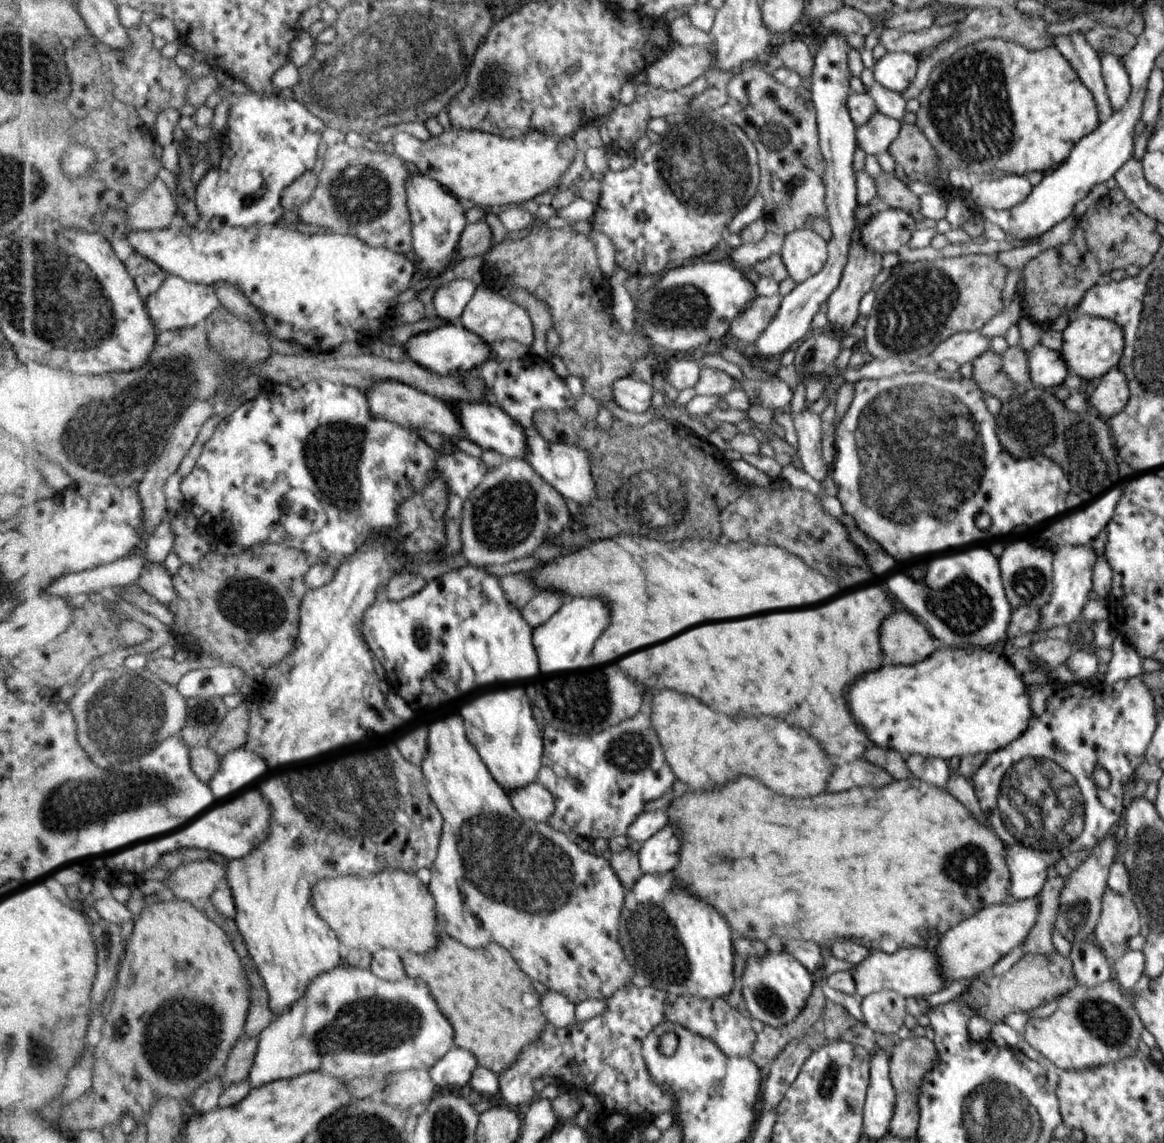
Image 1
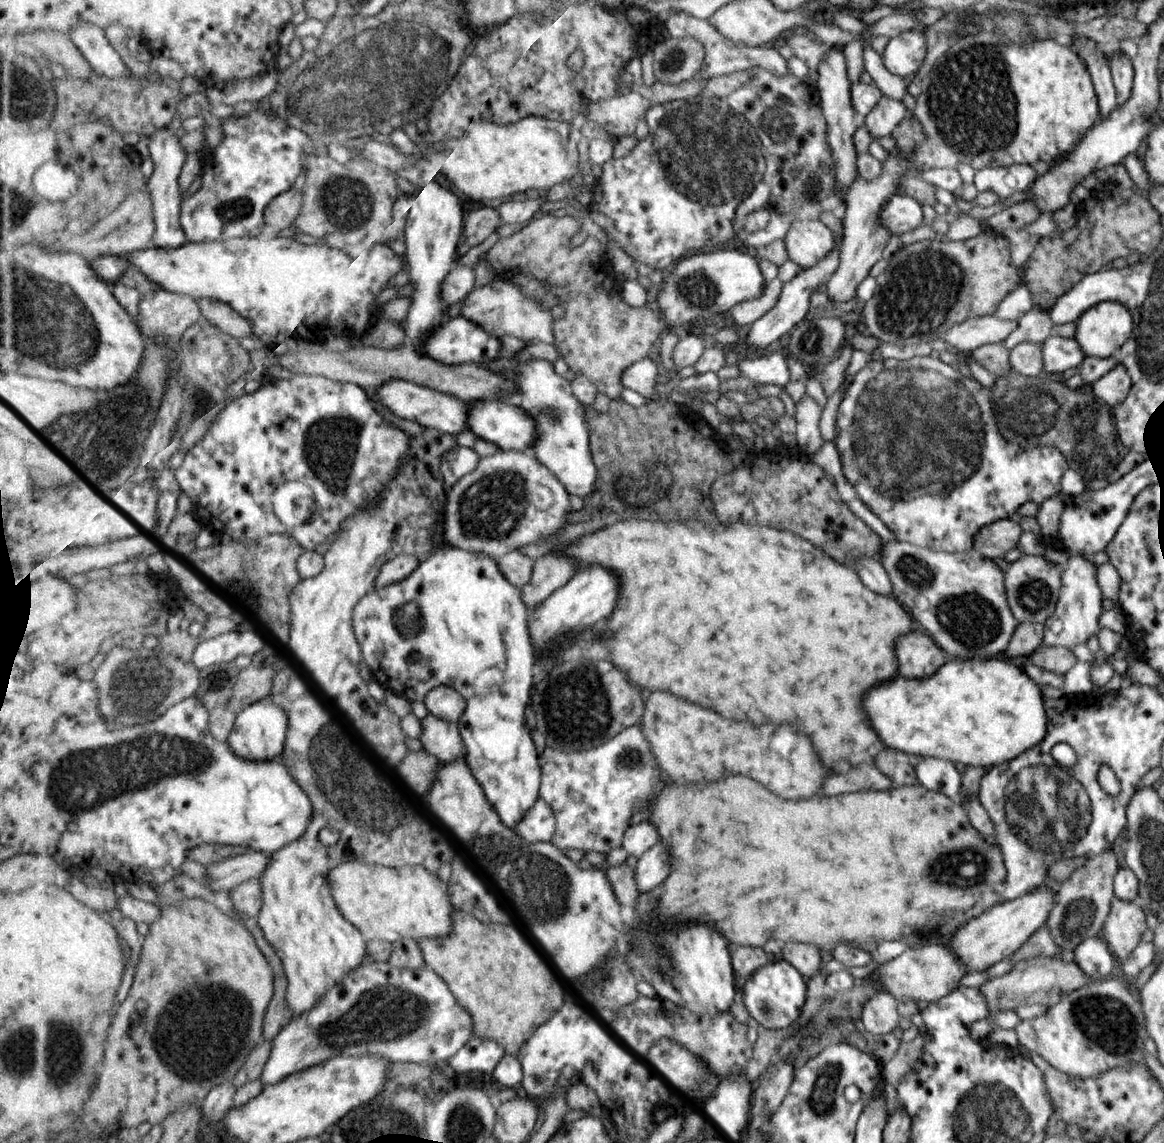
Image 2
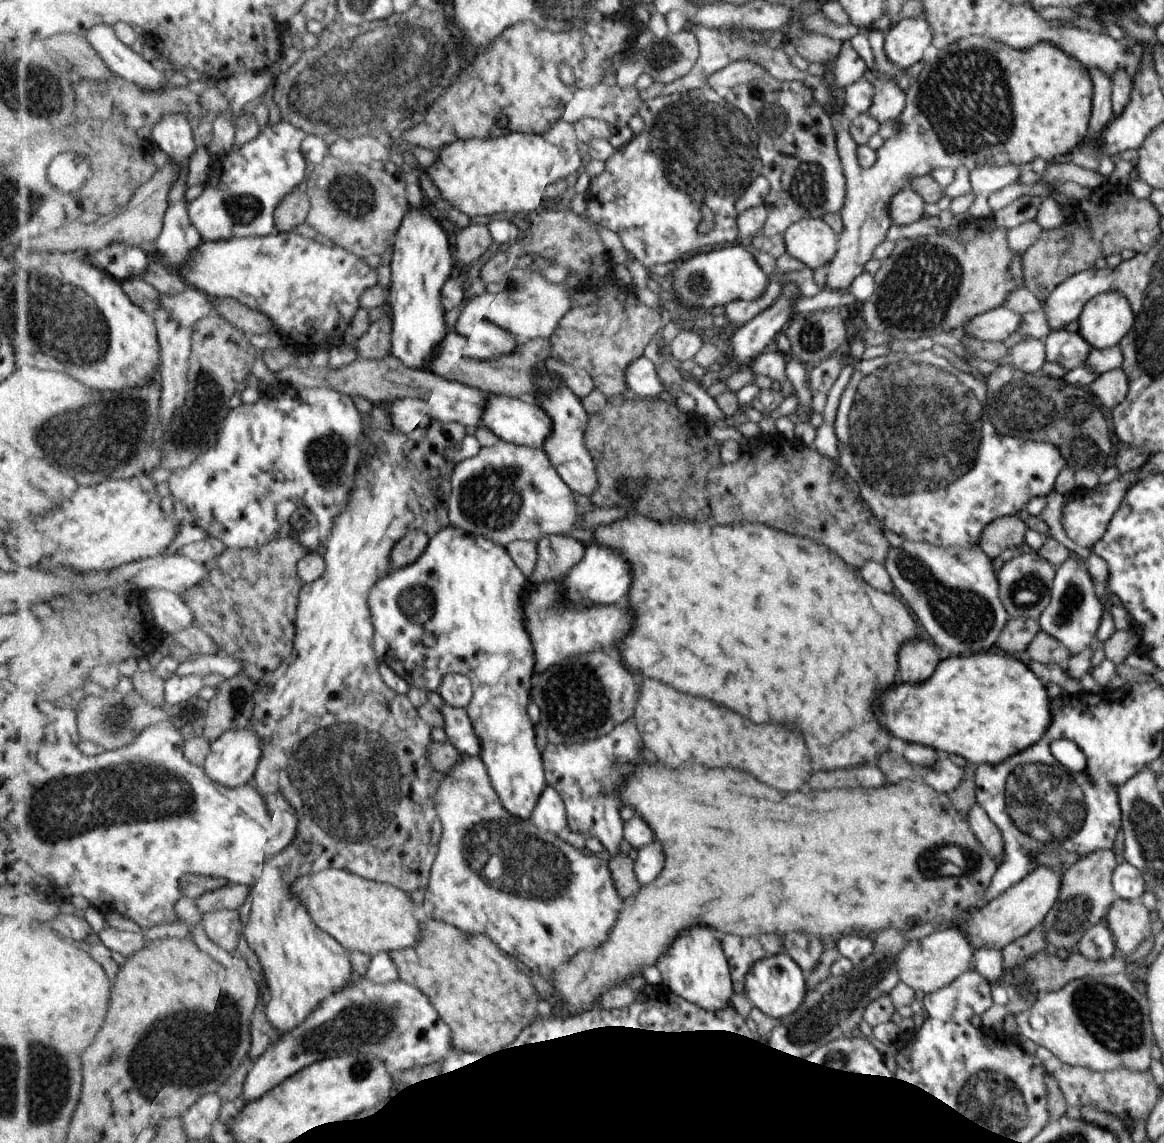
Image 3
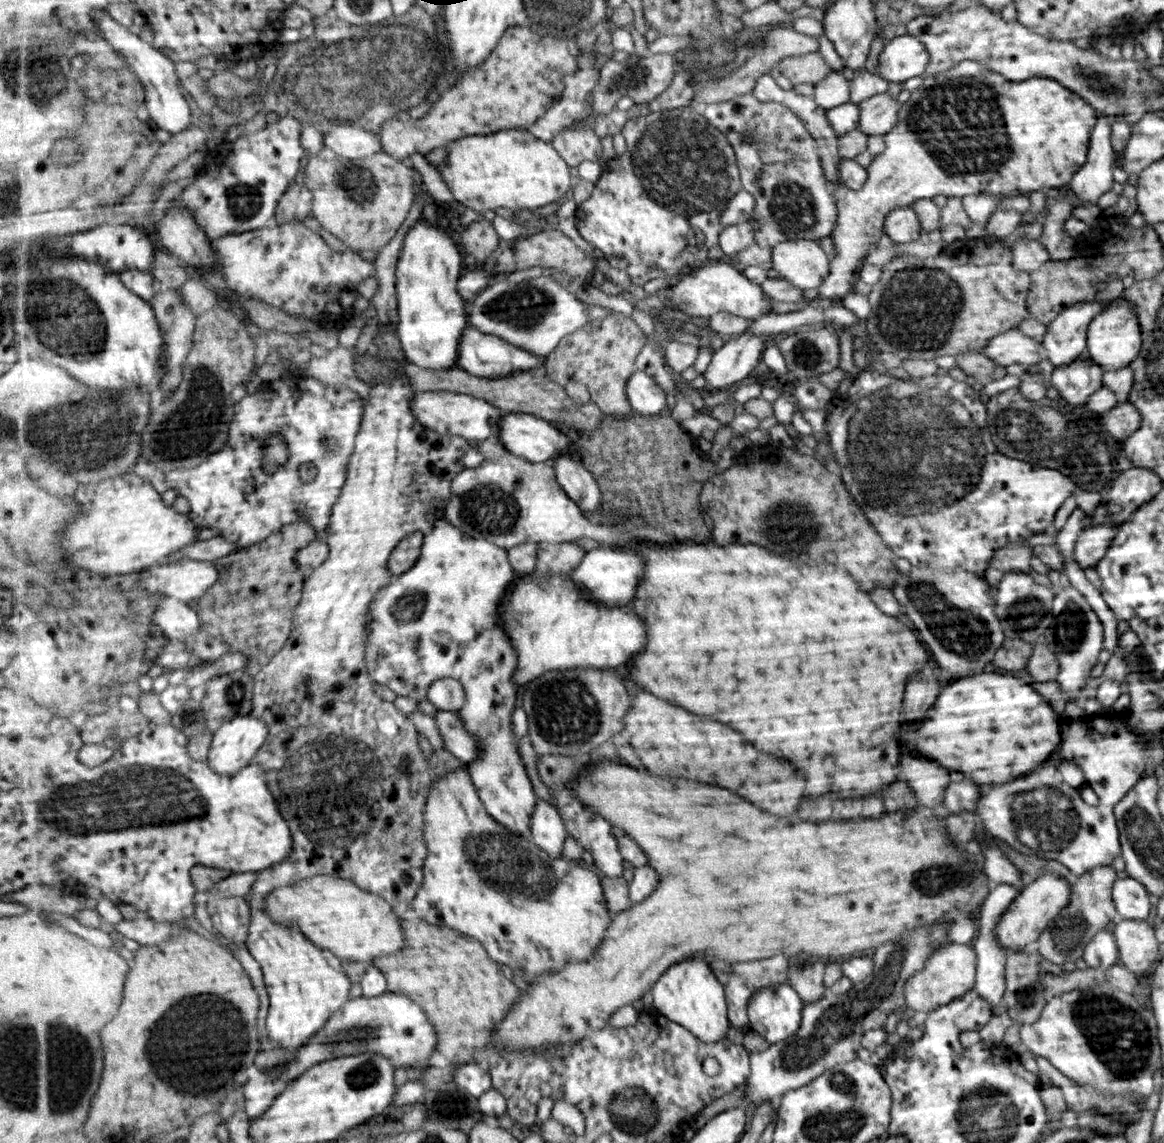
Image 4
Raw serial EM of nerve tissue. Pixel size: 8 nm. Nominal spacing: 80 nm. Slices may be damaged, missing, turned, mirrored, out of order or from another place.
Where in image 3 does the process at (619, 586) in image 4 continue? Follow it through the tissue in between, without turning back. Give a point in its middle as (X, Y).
(605, 577)

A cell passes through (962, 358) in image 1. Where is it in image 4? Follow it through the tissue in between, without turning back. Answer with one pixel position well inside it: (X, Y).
(1015, 348)

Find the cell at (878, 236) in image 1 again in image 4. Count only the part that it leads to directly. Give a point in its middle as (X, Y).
(904, 227)

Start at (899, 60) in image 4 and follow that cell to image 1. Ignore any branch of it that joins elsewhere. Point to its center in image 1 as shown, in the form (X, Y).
(895, 72)

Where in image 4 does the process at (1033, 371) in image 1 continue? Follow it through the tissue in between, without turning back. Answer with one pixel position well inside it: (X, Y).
(1077, 382)

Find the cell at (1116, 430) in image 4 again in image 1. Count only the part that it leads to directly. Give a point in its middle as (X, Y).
(1111, 395)

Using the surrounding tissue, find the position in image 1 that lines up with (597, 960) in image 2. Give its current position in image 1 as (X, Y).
(598, 948)

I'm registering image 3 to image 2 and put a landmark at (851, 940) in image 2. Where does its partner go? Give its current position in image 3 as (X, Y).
(854, 931)

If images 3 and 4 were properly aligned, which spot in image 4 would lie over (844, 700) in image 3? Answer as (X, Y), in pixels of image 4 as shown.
(850, 723)

